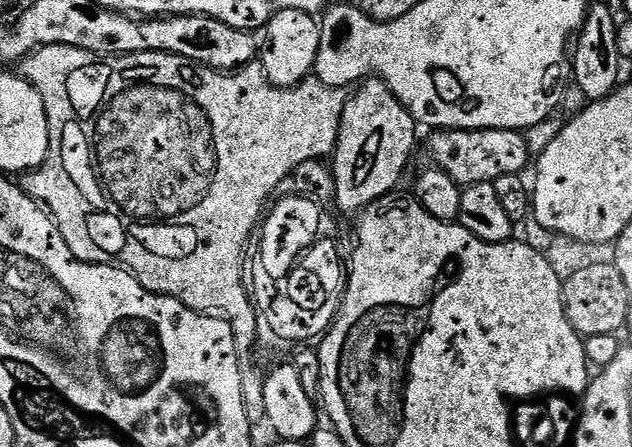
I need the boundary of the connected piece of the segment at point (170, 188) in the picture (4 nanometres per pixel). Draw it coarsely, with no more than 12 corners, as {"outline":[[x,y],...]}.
{"outline":[[41,46],[21,185],[83,262],[224,318],[348,91]]}

